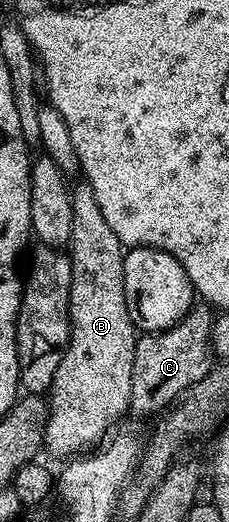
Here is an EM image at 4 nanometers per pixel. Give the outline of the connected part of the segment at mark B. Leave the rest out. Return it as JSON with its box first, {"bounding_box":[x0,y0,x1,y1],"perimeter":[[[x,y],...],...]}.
{"bounding_box":[44,183,138,459],"perimeter":[[[87,183],[71,190],[74,227],[70,242],[70,260],[72,262],[72,286],[70,287],[70,319],[72,336],[63,350],[58,367],[50,374],[52,390],[46,396],[49,408],[48,419],[44,422],[45,450],[49,449],[56,457],[71,459],[83,455],[93,447],[99,446],[109,436],[112,424],[123,413],[129,412],[131,403],[131,372],[133,370],[134,351],[138,340],[138,330],[132,324],[130,311],[126,307],[124,290],[125,246],[120,244],[118,235],[110,231],[110,223],[102,215],[102,207],[94,197],[94,191]]]}

